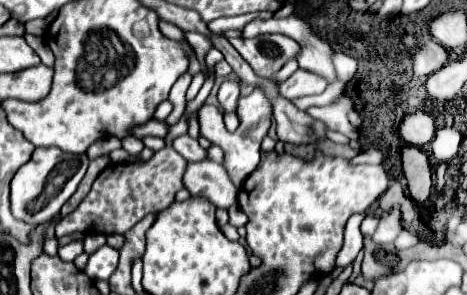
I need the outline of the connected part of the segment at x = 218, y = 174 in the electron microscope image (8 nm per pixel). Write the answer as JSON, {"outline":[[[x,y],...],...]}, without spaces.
{"outline":[[[210,160],[188,162],[182,182],[190,196],[204,196],[218,208],[230,208],[232,204],[236,204],[238,188],[232,184],[220,164],[214,164]]]}

